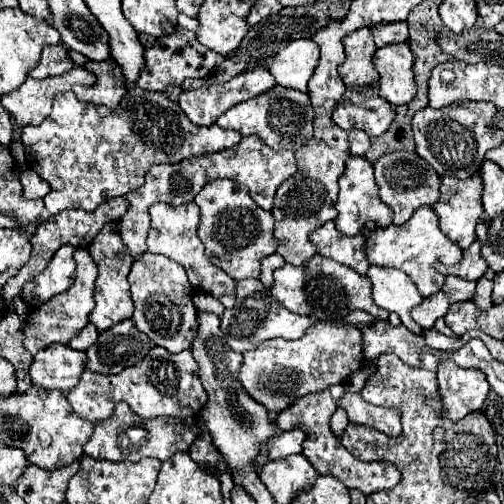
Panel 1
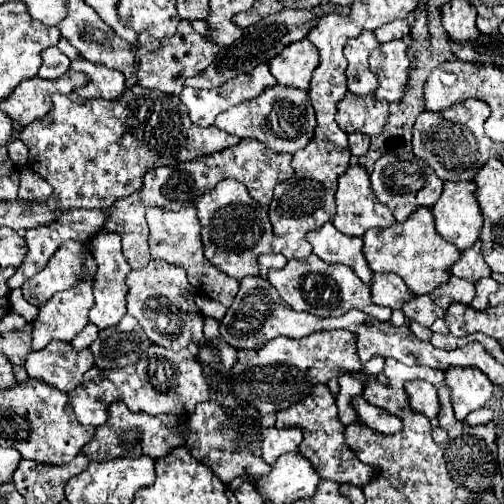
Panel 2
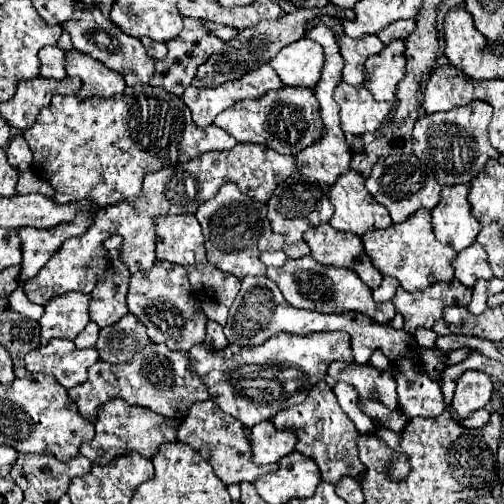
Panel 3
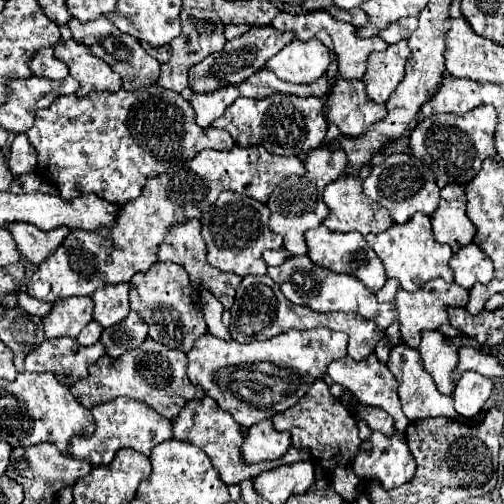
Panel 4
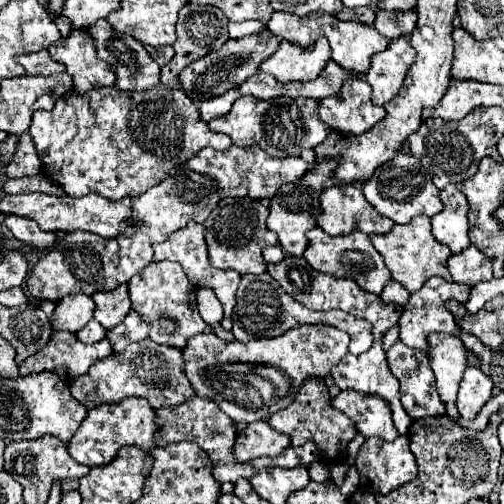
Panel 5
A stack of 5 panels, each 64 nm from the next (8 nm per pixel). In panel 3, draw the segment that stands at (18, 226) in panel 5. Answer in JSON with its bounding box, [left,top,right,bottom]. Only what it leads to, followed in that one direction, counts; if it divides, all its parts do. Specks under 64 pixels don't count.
[18,216,94,284]

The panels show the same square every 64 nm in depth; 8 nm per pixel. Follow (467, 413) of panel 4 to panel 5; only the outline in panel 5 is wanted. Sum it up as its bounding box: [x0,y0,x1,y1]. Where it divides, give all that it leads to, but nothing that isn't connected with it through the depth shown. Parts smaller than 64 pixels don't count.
[456,368,492,420]

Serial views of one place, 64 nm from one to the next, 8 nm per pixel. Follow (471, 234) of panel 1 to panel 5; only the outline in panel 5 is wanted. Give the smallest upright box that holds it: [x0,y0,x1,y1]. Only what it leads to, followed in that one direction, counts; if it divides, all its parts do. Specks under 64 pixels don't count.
[432,184,470,254]

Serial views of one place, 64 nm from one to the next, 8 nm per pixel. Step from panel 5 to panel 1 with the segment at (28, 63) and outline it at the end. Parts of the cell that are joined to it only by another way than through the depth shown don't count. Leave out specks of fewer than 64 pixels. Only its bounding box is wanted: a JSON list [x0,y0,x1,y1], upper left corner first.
[28,44,74,78]

